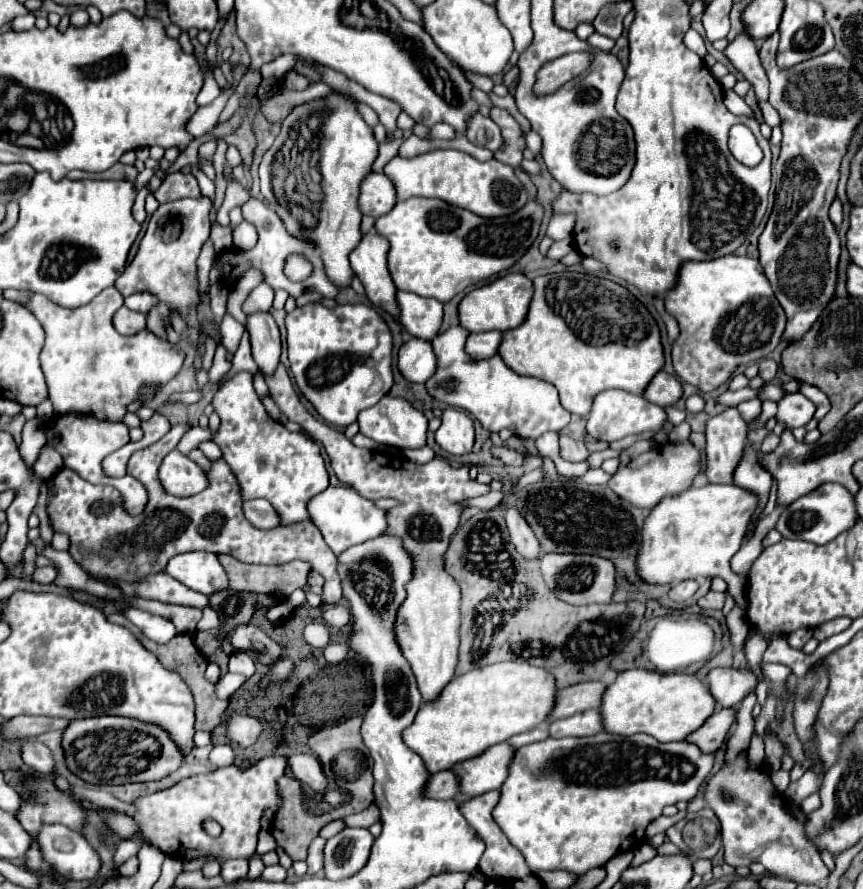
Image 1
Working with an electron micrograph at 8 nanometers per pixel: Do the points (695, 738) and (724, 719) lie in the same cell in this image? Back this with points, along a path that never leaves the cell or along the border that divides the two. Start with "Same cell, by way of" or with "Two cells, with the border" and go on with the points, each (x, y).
Same cell, by way of (710, 732)

